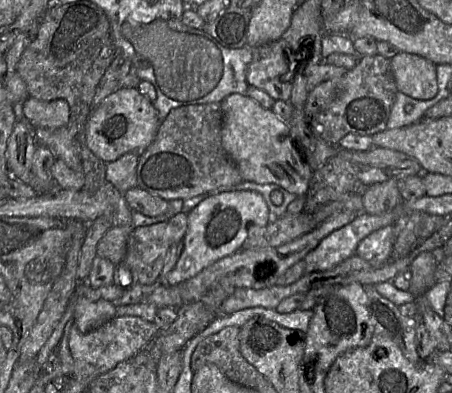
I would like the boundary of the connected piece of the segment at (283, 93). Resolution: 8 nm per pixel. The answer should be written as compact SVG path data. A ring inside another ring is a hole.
M281 38L251 48L252 61L248 66L248 85L265 91L274 100L290 102L295 64L287 43Z

